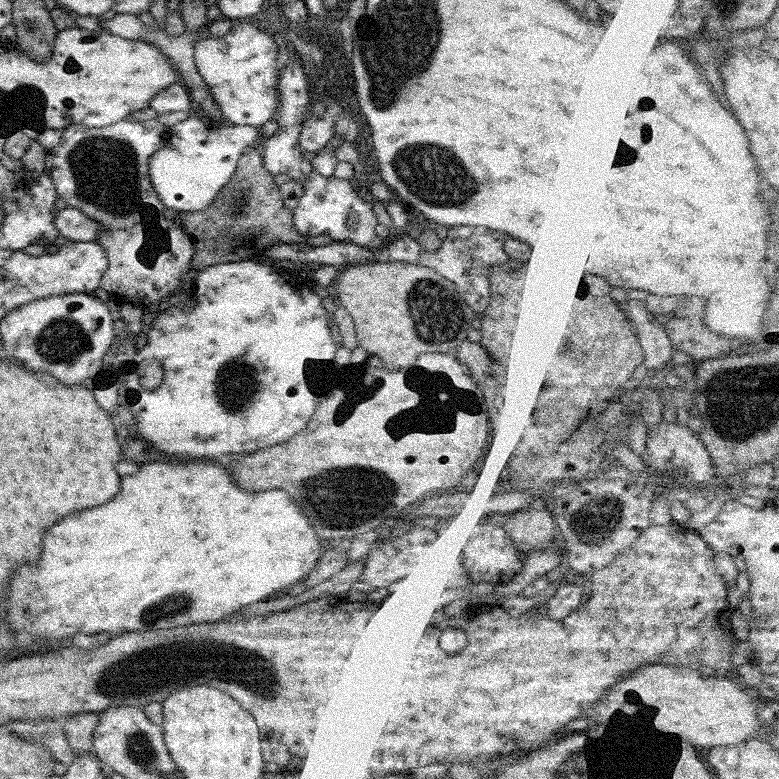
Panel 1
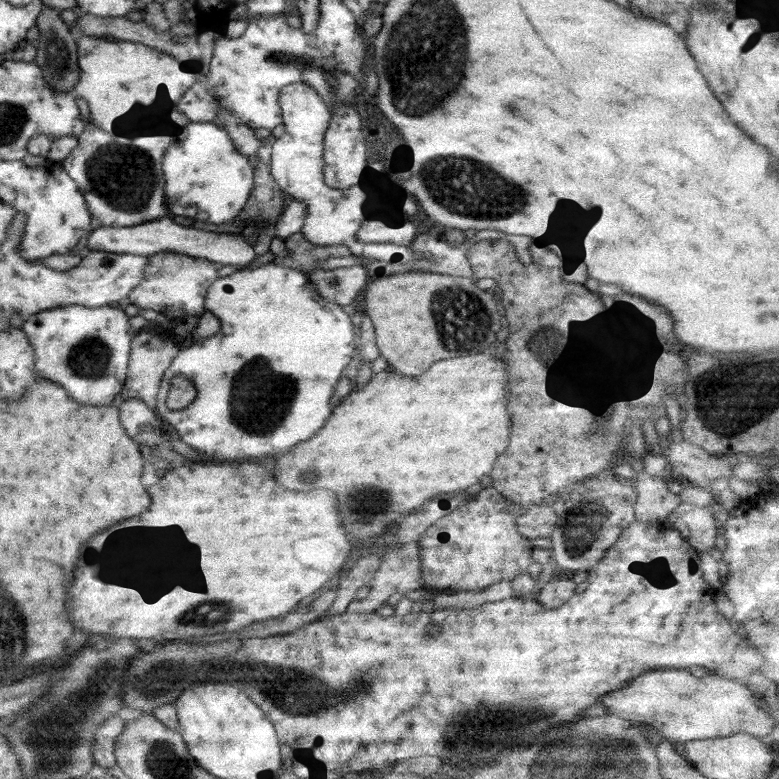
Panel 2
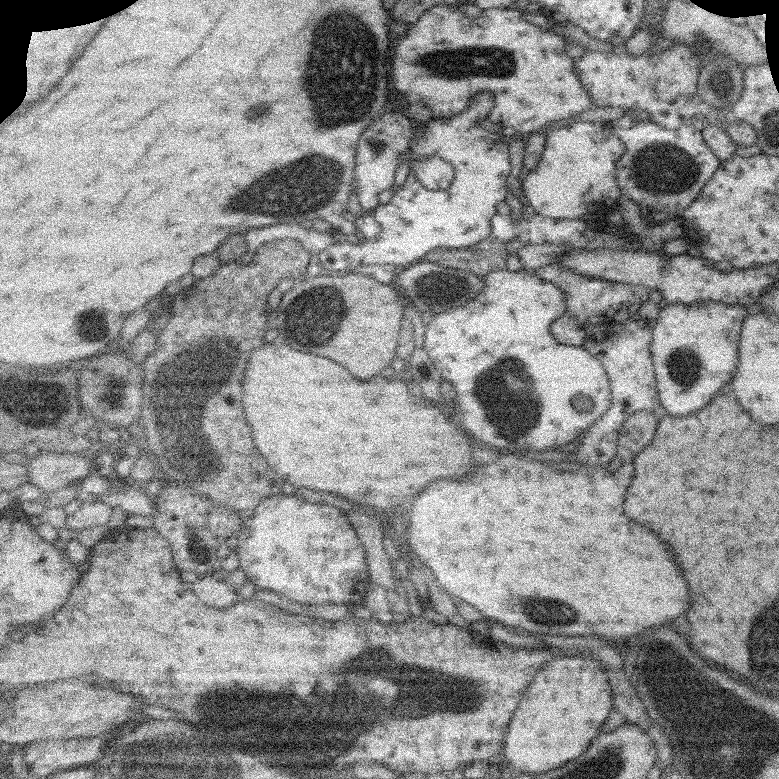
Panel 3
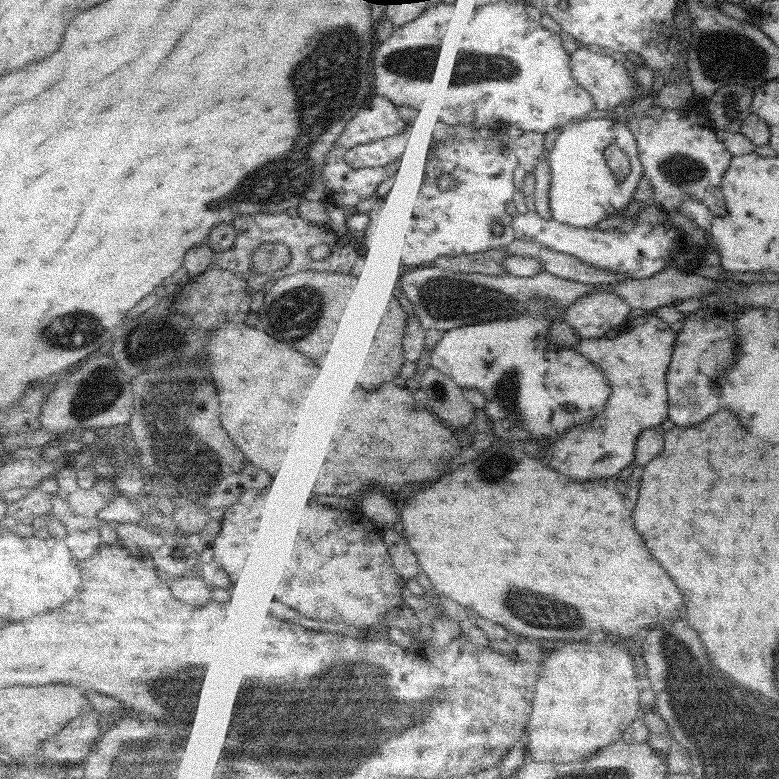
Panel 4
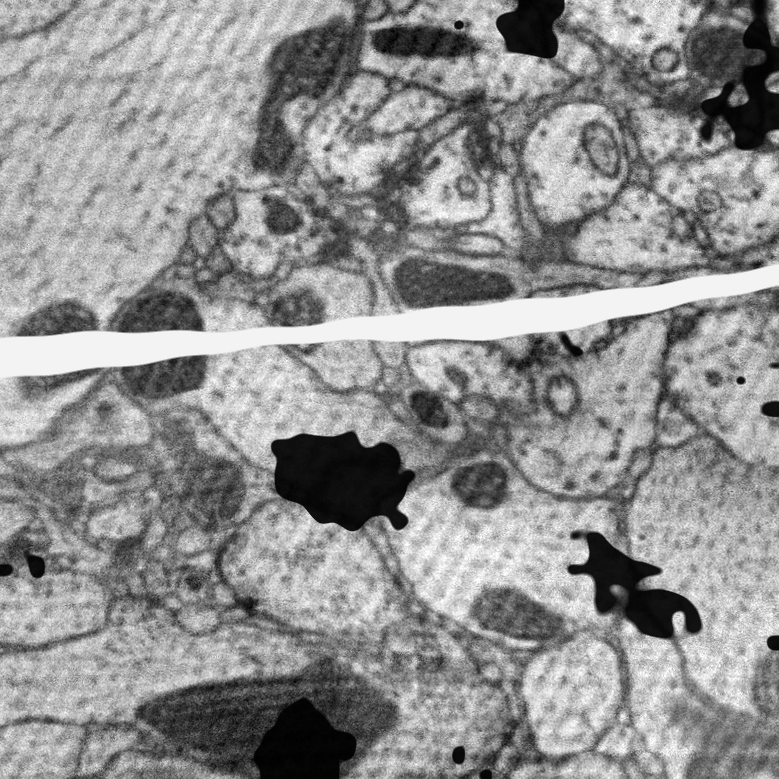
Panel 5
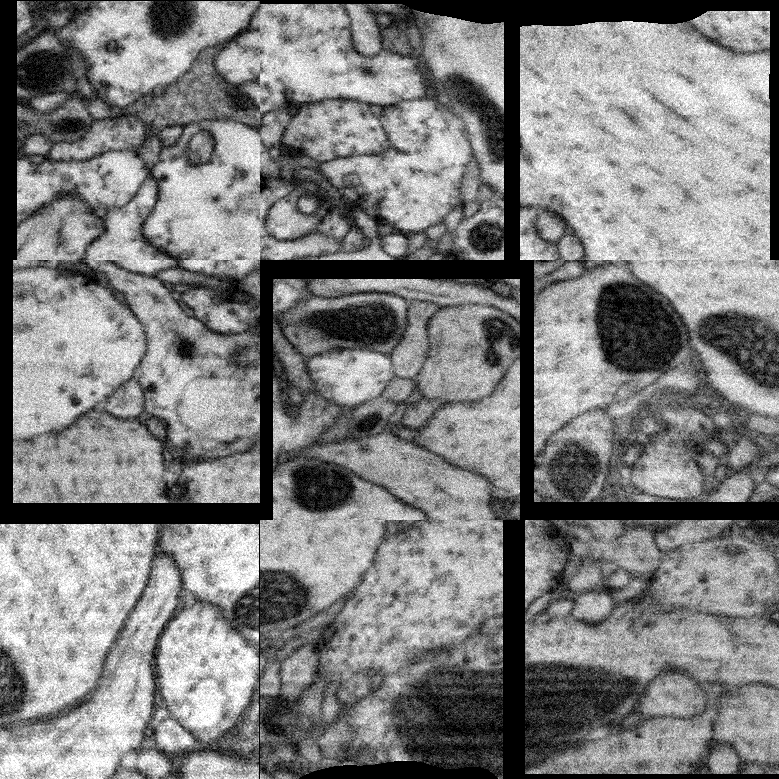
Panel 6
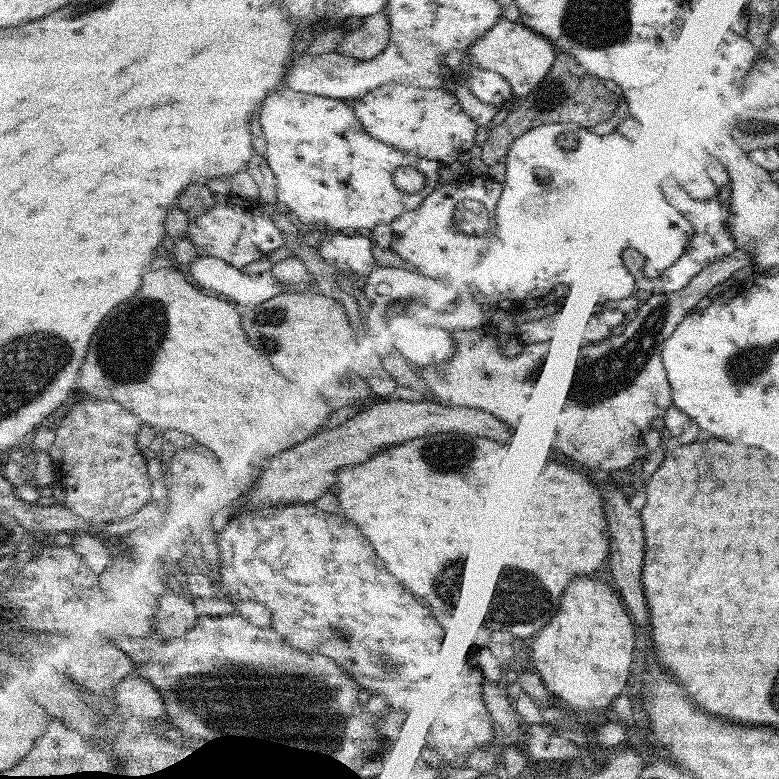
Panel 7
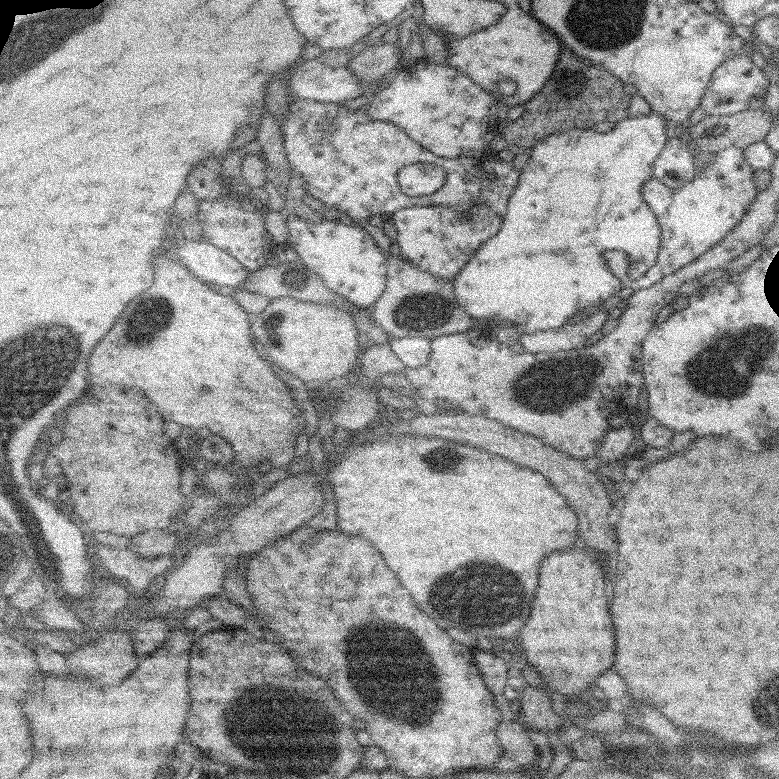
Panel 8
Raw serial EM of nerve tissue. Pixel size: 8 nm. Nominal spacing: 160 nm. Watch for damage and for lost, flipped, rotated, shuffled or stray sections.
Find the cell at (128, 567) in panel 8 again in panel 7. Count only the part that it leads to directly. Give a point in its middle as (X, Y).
(98, 557)

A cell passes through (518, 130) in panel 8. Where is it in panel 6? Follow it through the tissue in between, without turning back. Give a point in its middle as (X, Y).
(198, 95)

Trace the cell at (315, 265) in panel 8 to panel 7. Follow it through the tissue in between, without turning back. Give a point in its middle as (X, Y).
(346, 250)

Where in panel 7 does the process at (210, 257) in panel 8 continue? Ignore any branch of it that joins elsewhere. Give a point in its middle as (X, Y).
(251, 291)

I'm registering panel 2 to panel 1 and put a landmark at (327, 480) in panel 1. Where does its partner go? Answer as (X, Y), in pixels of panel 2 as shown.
(342, 486)

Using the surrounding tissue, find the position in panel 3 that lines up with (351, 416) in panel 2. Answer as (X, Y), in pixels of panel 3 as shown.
(427, 416)

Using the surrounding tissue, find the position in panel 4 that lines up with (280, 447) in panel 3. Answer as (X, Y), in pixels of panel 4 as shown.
(265, 442)

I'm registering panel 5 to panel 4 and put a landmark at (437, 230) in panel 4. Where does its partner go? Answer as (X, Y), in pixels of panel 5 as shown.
(420, 206)

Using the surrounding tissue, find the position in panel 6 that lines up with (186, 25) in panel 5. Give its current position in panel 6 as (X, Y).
(580, 61)

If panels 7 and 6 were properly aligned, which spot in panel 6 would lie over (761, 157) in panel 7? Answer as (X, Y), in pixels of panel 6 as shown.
(56, 156)

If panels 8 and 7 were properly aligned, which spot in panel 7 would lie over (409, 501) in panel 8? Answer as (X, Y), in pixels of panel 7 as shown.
(396, 487)

